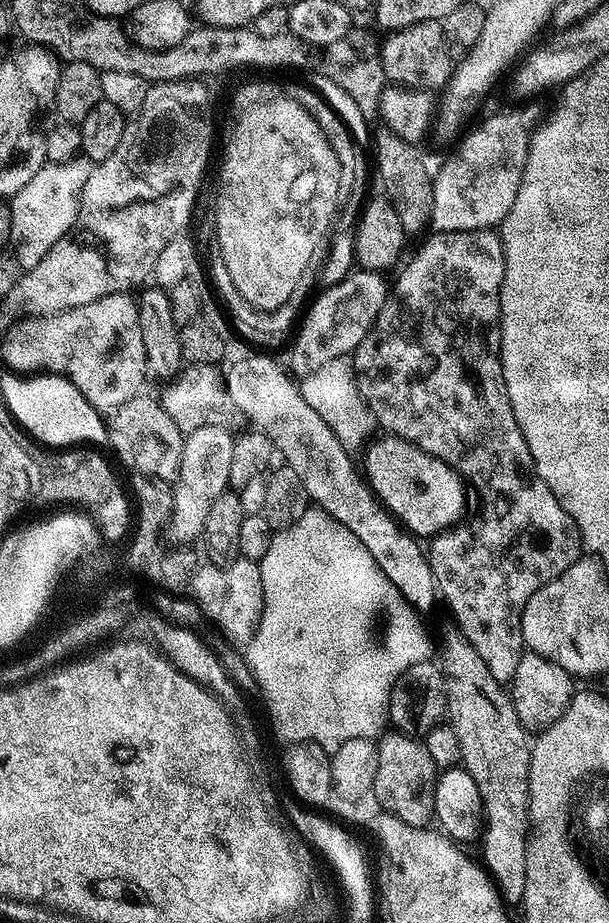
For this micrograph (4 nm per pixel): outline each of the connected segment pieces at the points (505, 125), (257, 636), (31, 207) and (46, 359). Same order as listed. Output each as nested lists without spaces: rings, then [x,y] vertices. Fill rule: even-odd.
[[[516,108],[513,112],[496,112],[485,118],[462,142],[456,154],[433,177],[433,212],[431,229],[435,232],[497,227],[504,220],[518,196],[532,133],[541,119],[536,108]]]
[[[315,506],[309,507],[306,514],[298,522],[294,522],[289,528],[281,528],[273,535],[270,542],[270,550],[260,561],[260,573],[262,574],[262,594],[264,595],[264,609],[258,630],[254,634],[251,644],[246,648],[246,659],[249,668],[252,670],[255,683],[260,683],[260,688],[264,691],[264,696],[268,699],[268,709],[270,716],[280,716],[282,726],[286,730],[293,732],[296,738],[303,738],[305,734],[310,734],[315,740],[326,742],[350,742],[350,738],[366,738],[367,740],[379,737],[385,731],[388,719],[388,700],[392,696],[392,687],[398,682],[400,675],[410,666],[414,666],[423,660],[432,660],[432,640],[428,637],[428,632],[424,629],[421,613],[417,612],[412,605],[406,602],[406,598],[382,574],[378,562],[366,550],[366,546],[360,544],[358,538],[348,536],[348,556],[332,556],[332,536],[328,533],[330,517],[328,513]],[[384,615],[384,620],[388,625],[384,628],[384,633],[379,636],[376,633],[376,619]]]
[[[77,158],[66,164],[46,162],[36,171],[34,178],[30,178],[30,182],[26,182],[26,186],[22,186],[22,190],[18,190],[18,194],[11,197],[10,244],[21,269],[27,270],[38,266],[42,258],[50,254],[54,242],[58,242],[58,238],[62,238],[74,226],[78,218],[82,190],[86,186],[86,178],[90,178],[93,167],[93,161],[87,158]]]
[[[119,292],[118,294],[110,294],[101,300],[90,302],[86,306],[78,306],[70,308],[66,312],[57,312],[41,317],[42,320],[24,320],[17,328],[12,329],[8,337],[4,340],[4,360],[9,364],[11,371],[16,374],[51,374],[54,376],[63,376],[64,379],[70,381],[76,389],[83,394],[86,402],[90,402],[90,406],[95,408],[101,414],[111,414],[116,409],[122,407],[126,402],[130,402],[130,398],[141,395],[145,391],[144,379],[149,379],[148,359],[146,358],[146,346],[142,346],[142,326],[138,326],[138,310],[136,309],[137,301],[133,299],[127,292]]]

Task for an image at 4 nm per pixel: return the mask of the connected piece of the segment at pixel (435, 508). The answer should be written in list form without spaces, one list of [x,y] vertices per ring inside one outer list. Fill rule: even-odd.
[[[384,434],[381,437],[381,440],[376,441],[372,446],[368,458],[368,472],[366,468],[366,479],[380,503],[417,538],[431,538],[437,532],[443,532],[461,523],[465,519],[464,507],[468,504],[468,496],[464,493],[464,488],[466,489],[464,477],[446,462],[434,458],[428,452],[423,452],[408,440],[402,440],[399,436],[391,434]]]

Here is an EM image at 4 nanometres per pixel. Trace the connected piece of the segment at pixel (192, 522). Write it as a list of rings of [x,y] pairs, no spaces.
[[[207,424],[201,428],[196,428],[193,432],[187,433],[184,438],[184,449],[182,450],[182,466],[179,477],[172,492],[172,511],[168,524],[168,536],[172,540],[177,540],[177,545],[188,546],[192,539],[199,537],[204,531],[204,523],[210,514],[210,508],[214,502],[229,487],[230,461],[234,454],[234,436],[227,432],[224,424]]]

